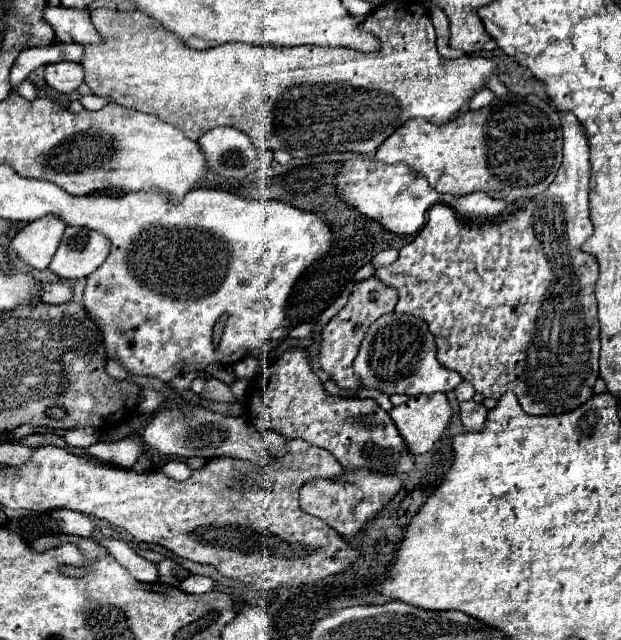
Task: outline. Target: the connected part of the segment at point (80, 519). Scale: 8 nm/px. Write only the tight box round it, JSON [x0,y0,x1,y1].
[49,510,97,538]

